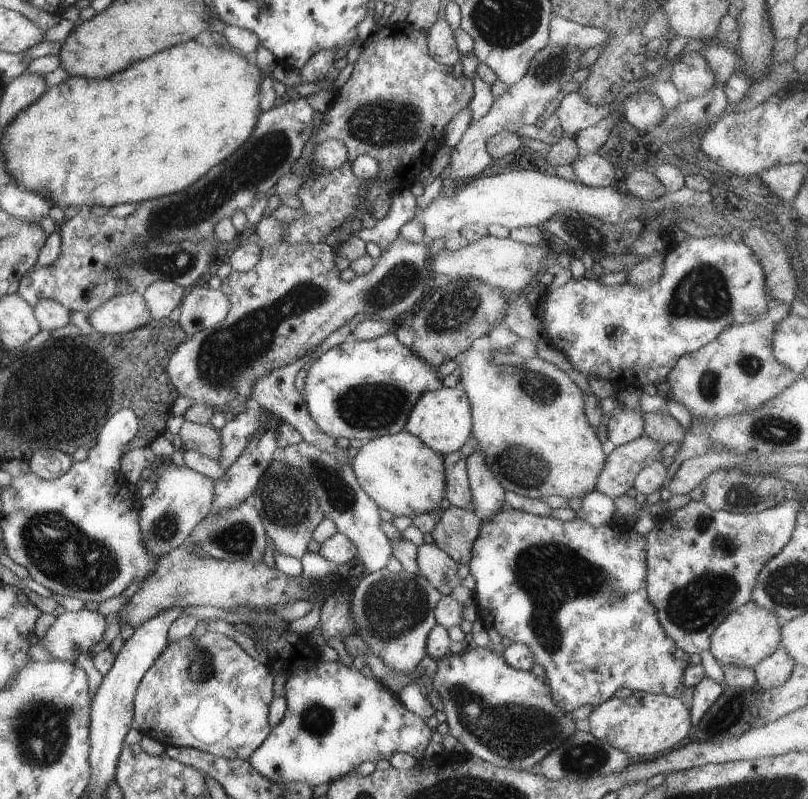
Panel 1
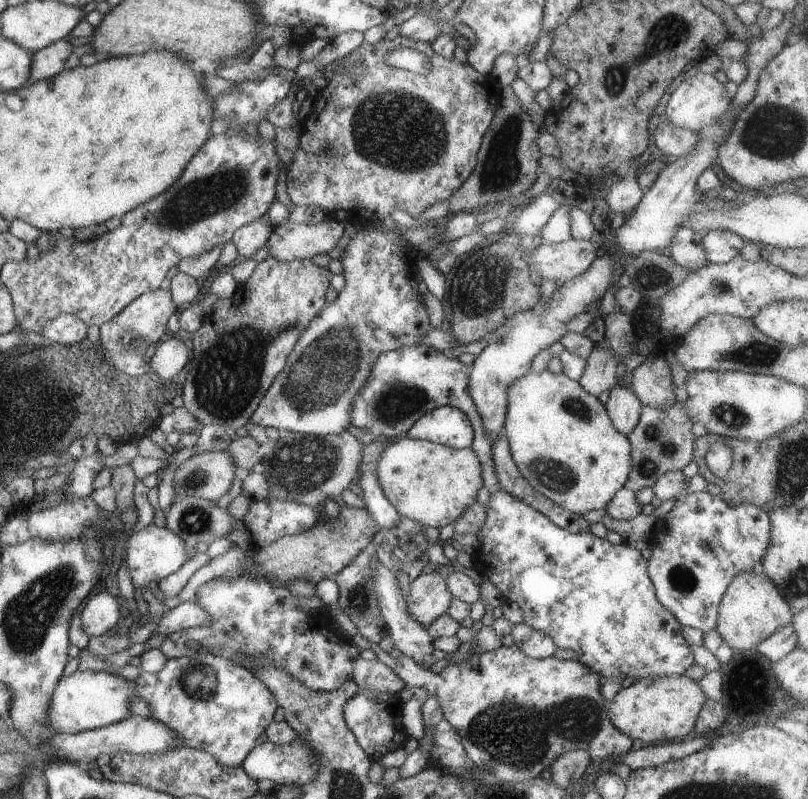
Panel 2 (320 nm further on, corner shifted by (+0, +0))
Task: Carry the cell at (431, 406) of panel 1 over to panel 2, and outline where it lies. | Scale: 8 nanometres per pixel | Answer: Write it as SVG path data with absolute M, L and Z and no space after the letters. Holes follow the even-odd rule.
M440 406L424 414L408 430L406 436L462 449L473 444L474 430L466 414L458 408Z

